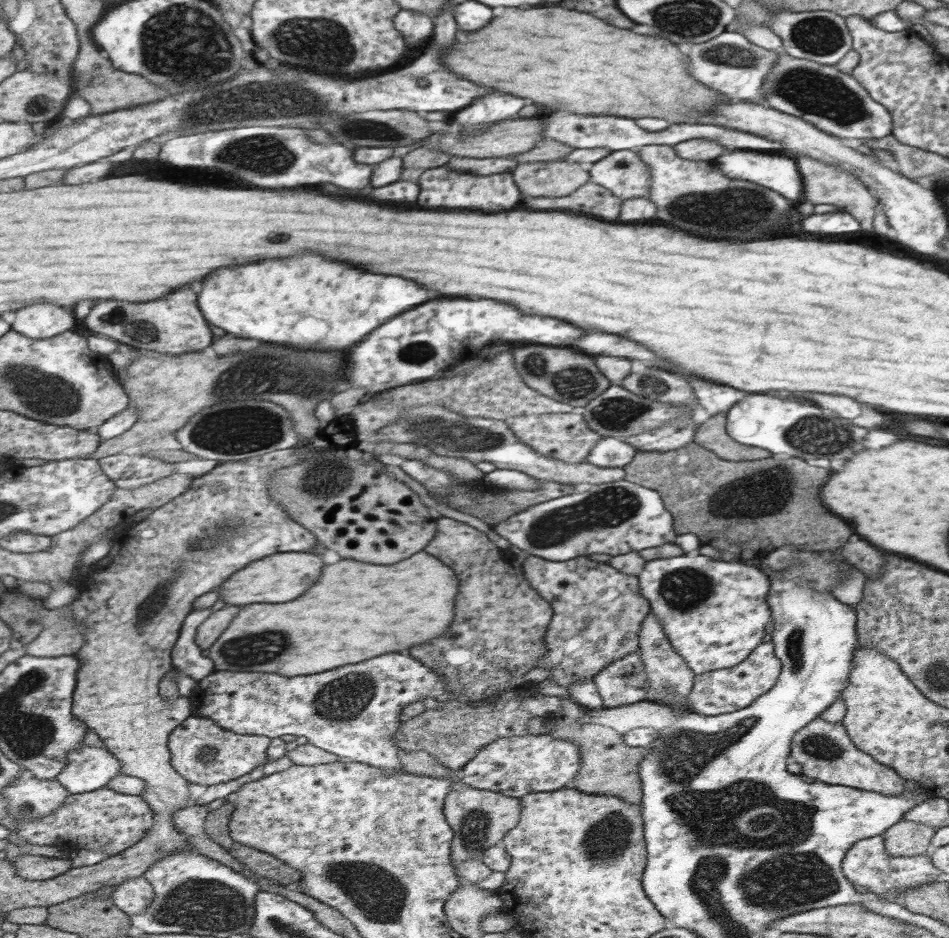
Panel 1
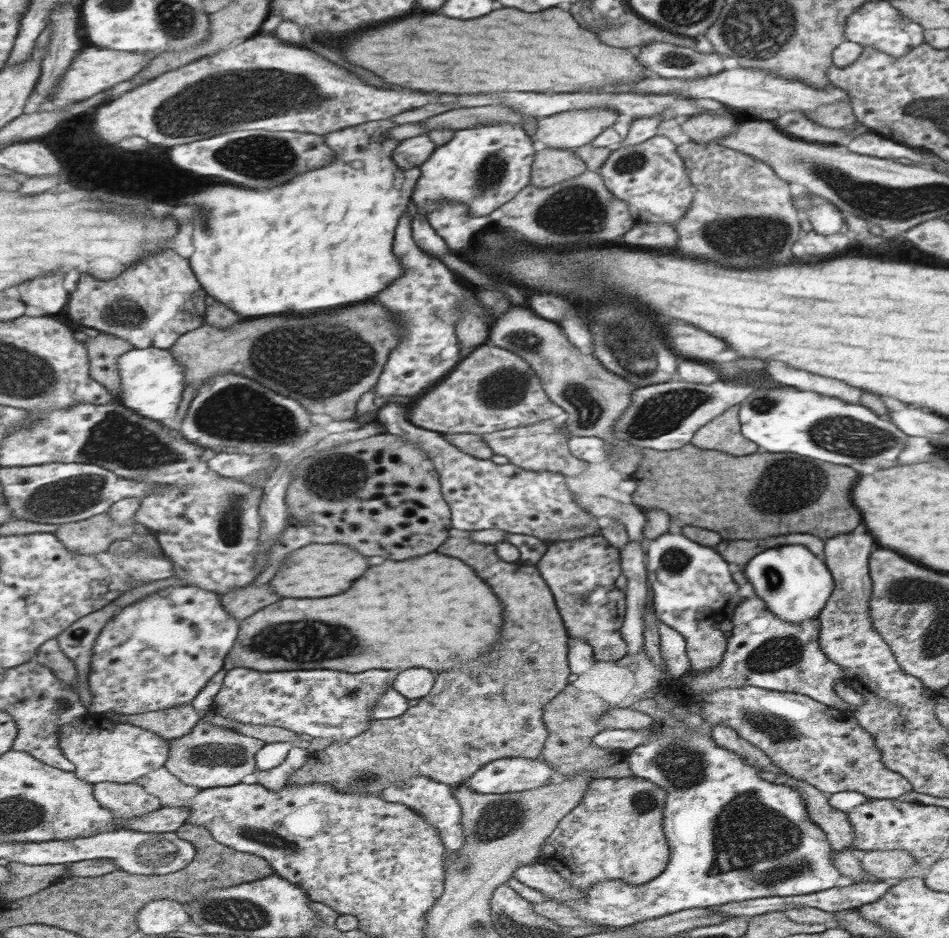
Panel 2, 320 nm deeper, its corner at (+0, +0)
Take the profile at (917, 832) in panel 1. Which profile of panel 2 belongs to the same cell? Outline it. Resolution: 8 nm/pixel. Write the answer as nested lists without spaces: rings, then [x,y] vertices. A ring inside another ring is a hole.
[[[870,850],[859,855],[861,867],[870,878],[901,879],[914,864],[914,858],[904,850]]]

